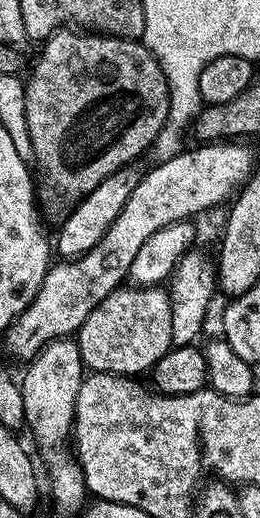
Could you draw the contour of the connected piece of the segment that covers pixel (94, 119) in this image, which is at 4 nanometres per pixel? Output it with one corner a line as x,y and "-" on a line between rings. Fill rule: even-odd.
60,28
50,38
46,39
42,46
43,55
40,56
39,63
36,64
35,71
31,74
31,79
27,78
25,82
25,119
28,121
29,139
32,141
34,155
36,156
36,162
33,166
37,171
38,205
48,219
51,217
55,218
54,220
59,220
64,217
65,212
70,211
75,203
83,199
89,192
93,192
93,188
97,188
97,184
101,184
101,180
113,176
113,172
117,172
123,166
132,165
136,160
139,160
142,154
144,157
150,151
155,144
156,136
167,125
169,84
165,80
165,72
161,72
161,64
157,64
157,60
151,55
151,51
143,45
142,41
134,38
115,38
112,34
84,32
79,28

